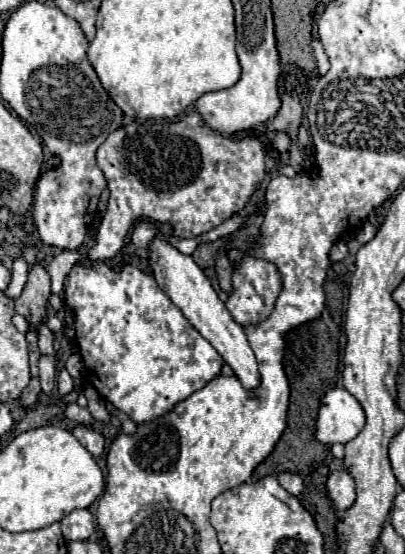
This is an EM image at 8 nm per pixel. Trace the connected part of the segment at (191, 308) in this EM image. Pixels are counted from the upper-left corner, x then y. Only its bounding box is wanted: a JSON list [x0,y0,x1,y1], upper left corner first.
[149,238,261,390]

